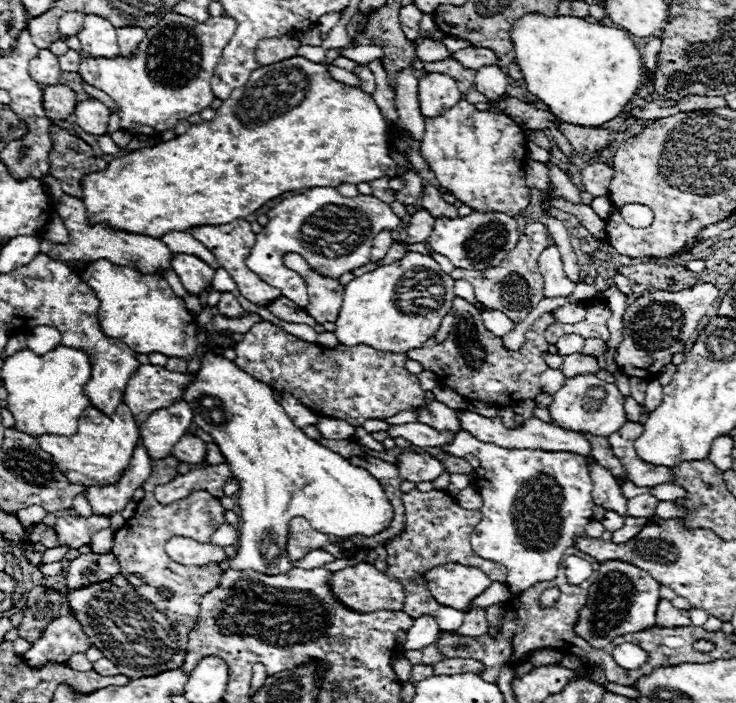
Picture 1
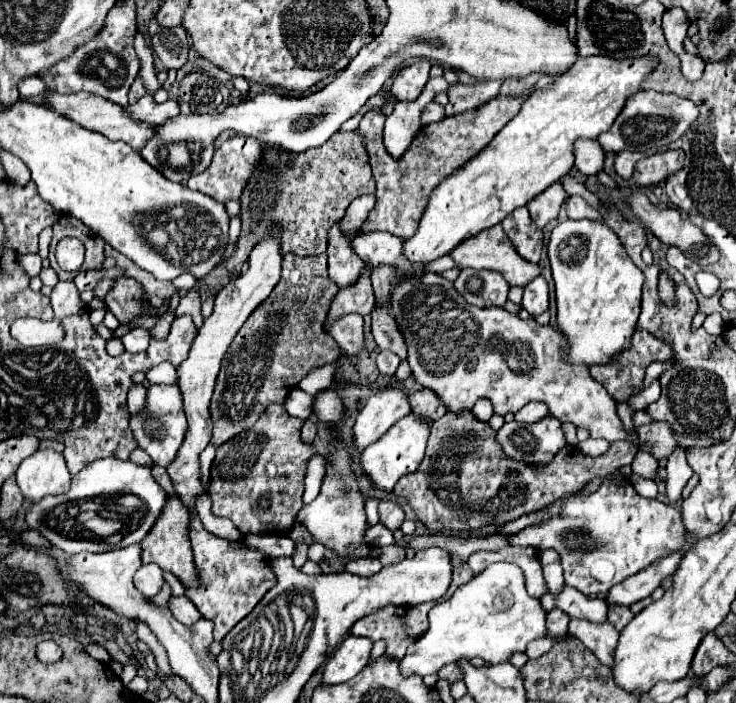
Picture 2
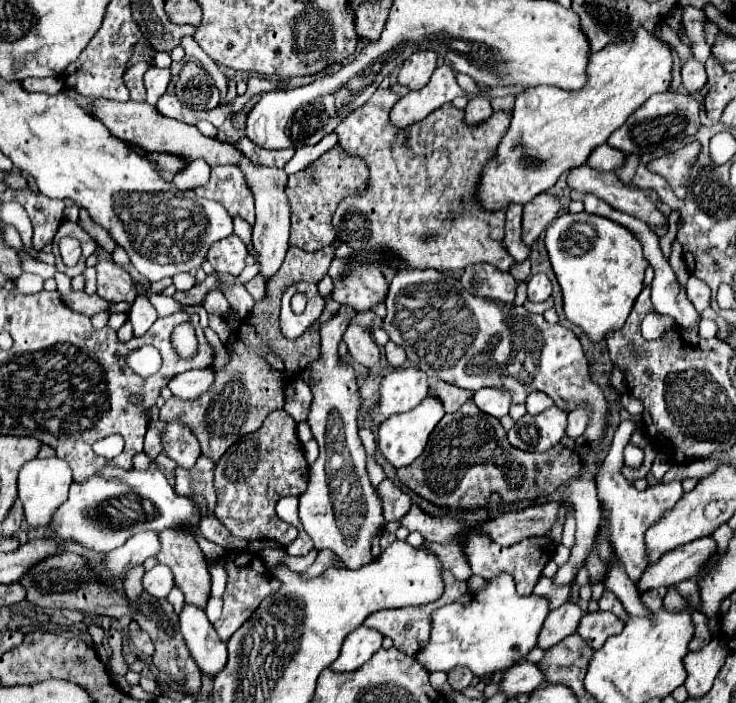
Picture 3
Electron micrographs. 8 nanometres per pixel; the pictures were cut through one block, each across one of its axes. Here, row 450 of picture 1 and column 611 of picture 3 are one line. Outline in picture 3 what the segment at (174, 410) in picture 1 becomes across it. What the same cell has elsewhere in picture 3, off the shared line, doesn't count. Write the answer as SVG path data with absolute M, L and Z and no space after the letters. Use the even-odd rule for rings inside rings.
M602 144L602 146L598 146L598 148L592 150L592 154L588 156L586 164L588 164L590 168L594 168L594 170L610 172L610 170L616 170L616 168L622 164L624 158L626 158L626 156L624 156L620 150L614 150L614 148L610 148L608 144Z

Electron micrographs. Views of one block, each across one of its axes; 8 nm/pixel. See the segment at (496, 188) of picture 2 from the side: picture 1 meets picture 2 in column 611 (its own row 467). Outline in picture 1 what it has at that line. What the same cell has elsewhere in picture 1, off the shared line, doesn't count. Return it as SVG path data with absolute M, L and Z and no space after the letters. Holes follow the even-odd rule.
M120 404L112 416L102 414L94 406L88 406L80 418L78 432L74 436L54 436L44 434L38 438L38 444L42 450L46 450L58 470L74 484L82 486L96 486L96 484L114 484L130 466L134 448L140 438L140 428L134 420L134 414L126 404Z

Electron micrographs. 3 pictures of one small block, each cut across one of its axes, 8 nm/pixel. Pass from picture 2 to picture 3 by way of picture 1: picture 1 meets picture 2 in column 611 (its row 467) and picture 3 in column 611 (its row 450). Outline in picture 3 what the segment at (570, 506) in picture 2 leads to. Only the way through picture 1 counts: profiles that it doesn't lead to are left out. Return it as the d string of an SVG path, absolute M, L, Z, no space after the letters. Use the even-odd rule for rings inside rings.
M624 420L616 434L614 434L614 442L612 442L612 448L596 476L596 486L598 486L598 500L600 500L600 506L602 506L602 512L606 514L606 518L600 520L600 526L598 526L598 532L602 528L608 530L608 538L610 538L610 546L614 550L614 556L618 560L618 564L626 570L628 578L630 580L638 580L642 576L642 572L646 570L646 562L648 562L648 552L646 552L646 544L644 544L644 534L650 526L654 526L654 522L662 520L662 514L672 510L674 508L674 502L678 502L682 498L682 482L680 480L672 480L672 482L664 482L664 484L658 484L658 486L650 486L648 490L640 492L632 486L632 482L628 482L622 474L620 474L620 468L624 464L622 460L622 452L624 452L624 446L630 442L630 436L632 432L636 430L634 422L630 420Z

